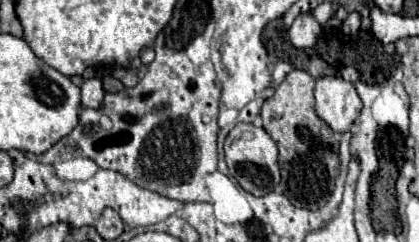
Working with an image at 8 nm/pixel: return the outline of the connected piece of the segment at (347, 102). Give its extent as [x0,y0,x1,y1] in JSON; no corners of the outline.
[315,76,361,132]

